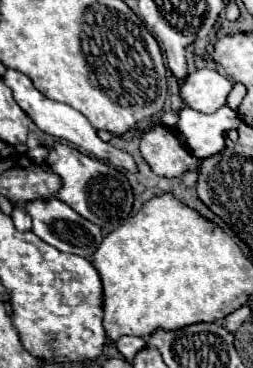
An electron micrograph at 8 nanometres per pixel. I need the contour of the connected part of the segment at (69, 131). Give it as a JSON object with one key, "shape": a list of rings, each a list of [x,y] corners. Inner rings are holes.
{"shape":[[[31,103],[31,105],[27,105],[25,111],[27,111],[27,115],[33,119],[33,123],[35,123],[41,131],[45,131],[45,133],[49,133],[49,135],[53,135],[53,137],[57,137],[57,139],[71,141],[71,143],[75,143],[77,147],[83,147],[85,151],[89,151],[93,157],[103,159],[103,161],[109,161],[109,163],[115,165],[115,167],[123,167],[123,169],[127,169],[127,171],[135,171],[135,169],[137,169],[131,155],[127,155],[127,153],[111,147],[109,143],[103,143],[103,141],[97,137],[97,131],[93,129],[93,125],[87,121],[87,117],[85,117],[83,113],[79,113],[77,109],[73,109],[71,105],[57,103],[57,107],[55,107],[55,105],[51,105],[51,103]]]}

